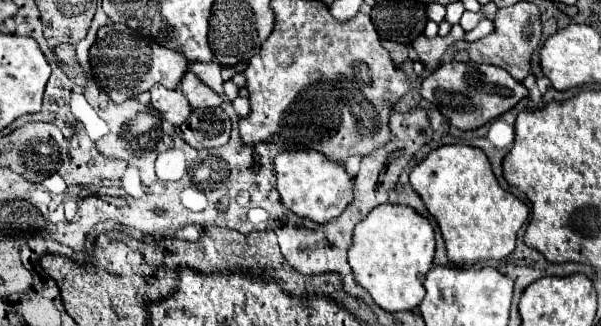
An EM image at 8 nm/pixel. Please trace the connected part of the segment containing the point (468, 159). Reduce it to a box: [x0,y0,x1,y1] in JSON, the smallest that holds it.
[411,145,529,263]

